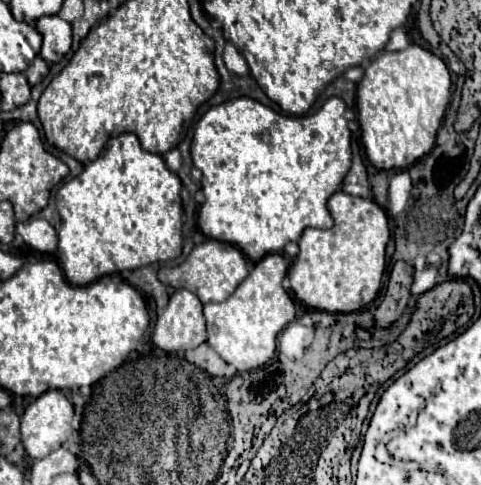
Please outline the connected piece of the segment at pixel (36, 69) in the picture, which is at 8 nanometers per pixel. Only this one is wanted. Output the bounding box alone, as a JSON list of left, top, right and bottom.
[25,55,49,85]

